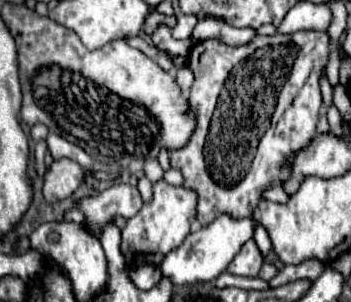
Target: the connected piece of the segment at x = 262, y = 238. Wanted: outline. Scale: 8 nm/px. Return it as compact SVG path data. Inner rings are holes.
M256 214L252 216L254 220L256 220L256 230L254 230L254 240L256 240L256 244L258 244L258 248L260 248L260 252L266 256L268 252L270 252L270 238L268 238L268 234L266 234L266 230L264 230L264 226L258 222L258 218L256 218Z

